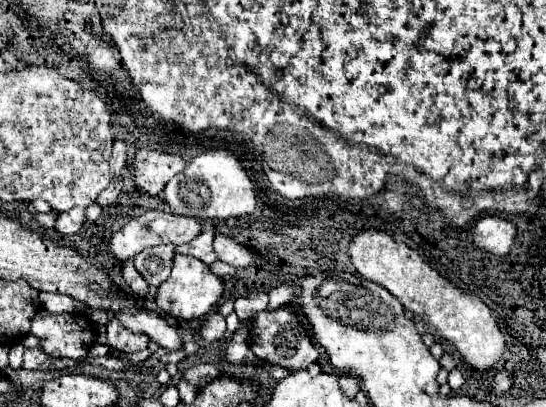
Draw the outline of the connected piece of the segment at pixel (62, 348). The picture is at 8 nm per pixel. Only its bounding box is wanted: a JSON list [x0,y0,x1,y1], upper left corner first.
[31,311,95,359]

